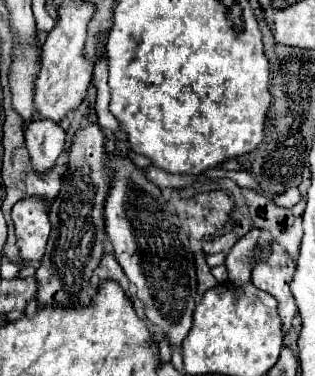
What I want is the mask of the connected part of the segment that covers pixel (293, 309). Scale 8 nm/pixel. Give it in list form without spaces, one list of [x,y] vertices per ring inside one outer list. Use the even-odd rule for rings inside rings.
[[[273,243],[273,255],[269,259],[265,261],[257,259],[251,273],[253,285],[271,293],[277,299],[279,315],[281,315],[285,331],[291,329],[291,321],[299,313],[289,289],[293,281],[293,273],[295,273],[295,263],[291,261],[291,257],[285,253],[285,249],[279,243]]]

